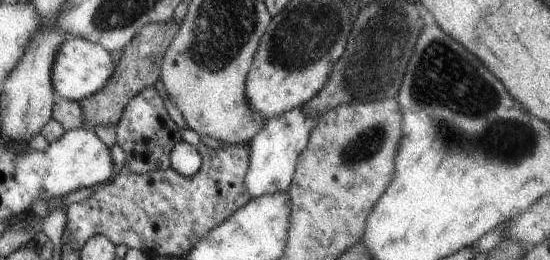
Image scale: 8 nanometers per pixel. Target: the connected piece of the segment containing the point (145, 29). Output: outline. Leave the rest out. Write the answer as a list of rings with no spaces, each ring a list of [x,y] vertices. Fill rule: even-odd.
[[[170,18],[159,23],[151,22],[145,24],[140,27],[139,31],[136,31],[132,40],[123,46],[123,53],[119,58],[119,62],[104,83],[104,86],[86,98],[79,100],[85,118],[84,128],[94,129],[98,125],[116,126],[125,106],[132,98],[141,90],[154,86],[156,80],[161,78],[161,66],[164,55],[172,39],[178,34],[180,27],[181,23],[177,23]]]

